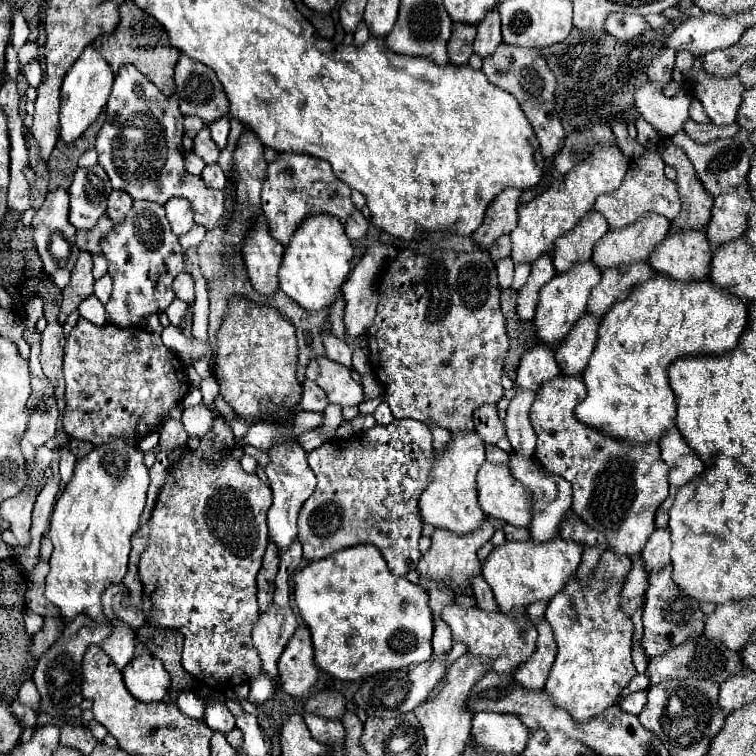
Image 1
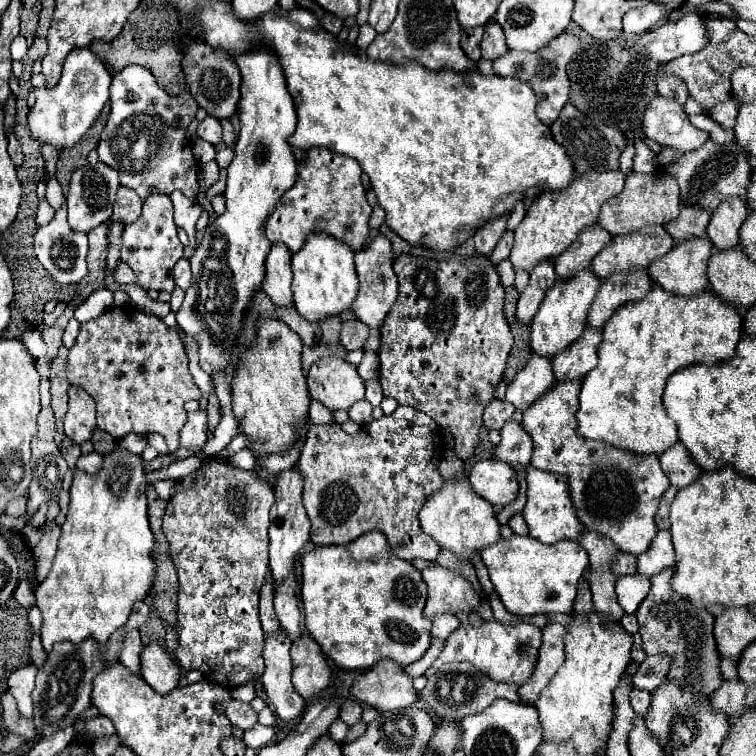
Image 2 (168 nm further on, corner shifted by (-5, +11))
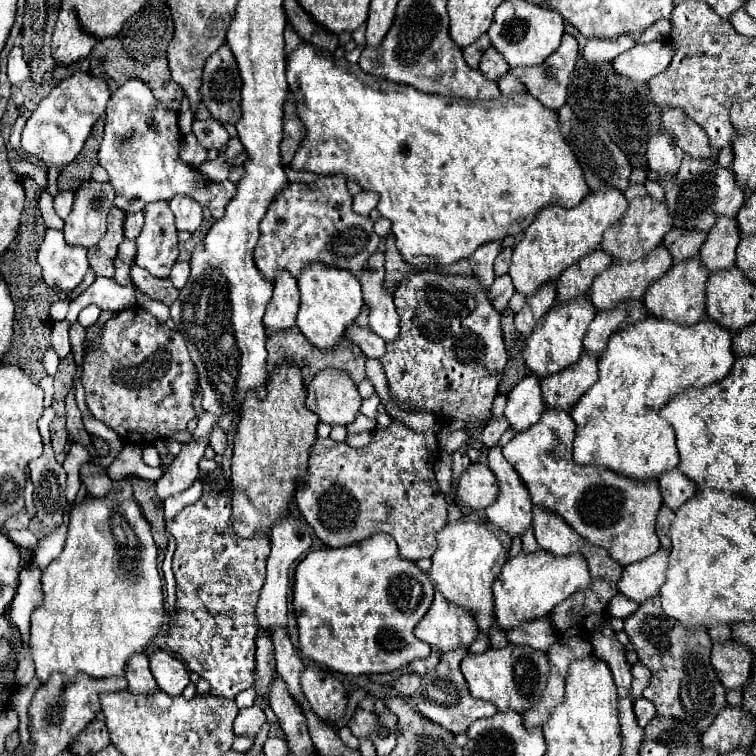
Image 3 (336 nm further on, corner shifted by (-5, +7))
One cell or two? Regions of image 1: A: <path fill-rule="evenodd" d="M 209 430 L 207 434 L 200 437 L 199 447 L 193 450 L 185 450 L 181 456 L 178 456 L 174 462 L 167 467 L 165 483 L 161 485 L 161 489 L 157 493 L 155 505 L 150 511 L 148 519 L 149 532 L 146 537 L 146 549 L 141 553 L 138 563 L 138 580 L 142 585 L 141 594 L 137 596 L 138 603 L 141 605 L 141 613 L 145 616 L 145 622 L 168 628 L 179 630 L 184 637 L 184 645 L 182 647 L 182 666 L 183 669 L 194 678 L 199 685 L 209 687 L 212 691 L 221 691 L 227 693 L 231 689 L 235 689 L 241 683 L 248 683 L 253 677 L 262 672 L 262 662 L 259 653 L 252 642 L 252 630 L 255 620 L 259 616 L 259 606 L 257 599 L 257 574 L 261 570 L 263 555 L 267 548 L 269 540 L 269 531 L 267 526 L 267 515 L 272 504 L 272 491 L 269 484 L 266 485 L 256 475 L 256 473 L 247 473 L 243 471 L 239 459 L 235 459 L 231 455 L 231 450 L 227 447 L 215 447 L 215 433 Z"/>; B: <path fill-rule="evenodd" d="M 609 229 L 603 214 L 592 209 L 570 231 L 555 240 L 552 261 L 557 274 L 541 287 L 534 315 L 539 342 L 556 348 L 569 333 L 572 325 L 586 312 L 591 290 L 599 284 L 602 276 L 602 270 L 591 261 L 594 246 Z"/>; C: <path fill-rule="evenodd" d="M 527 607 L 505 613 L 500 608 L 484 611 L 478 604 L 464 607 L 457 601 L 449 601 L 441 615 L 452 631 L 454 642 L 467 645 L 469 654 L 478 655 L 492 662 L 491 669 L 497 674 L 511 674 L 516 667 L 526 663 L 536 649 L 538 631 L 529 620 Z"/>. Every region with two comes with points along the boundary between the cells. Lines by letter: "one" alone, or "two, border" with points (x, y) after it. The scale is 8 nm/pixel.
A: one
B: two, border (590, 260), (581, 259), (566, 270), (557, 273)
C: one

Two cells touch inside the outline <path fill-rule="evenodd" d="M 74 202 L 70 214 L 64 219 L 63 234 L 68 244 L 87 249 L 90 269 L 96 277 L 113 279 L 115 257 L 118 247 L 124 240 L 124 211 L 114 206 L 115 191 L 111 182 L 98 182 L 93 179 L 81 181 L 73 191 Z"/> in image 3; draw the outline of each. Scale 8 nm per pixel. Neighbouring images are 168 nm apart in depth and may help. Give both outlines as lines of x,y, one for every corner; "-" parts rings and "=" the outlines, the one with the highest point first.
86,179
73,193
73,206
64,219
64,239
73,246
95,247
107,232
108,213
114,207
113,185
=
116,206
112,207
108,213
107,232
95,247
87,249
87,257
90,269
96,277
113,279
115,257
118,247
124,240
123,222
125,219
124,211

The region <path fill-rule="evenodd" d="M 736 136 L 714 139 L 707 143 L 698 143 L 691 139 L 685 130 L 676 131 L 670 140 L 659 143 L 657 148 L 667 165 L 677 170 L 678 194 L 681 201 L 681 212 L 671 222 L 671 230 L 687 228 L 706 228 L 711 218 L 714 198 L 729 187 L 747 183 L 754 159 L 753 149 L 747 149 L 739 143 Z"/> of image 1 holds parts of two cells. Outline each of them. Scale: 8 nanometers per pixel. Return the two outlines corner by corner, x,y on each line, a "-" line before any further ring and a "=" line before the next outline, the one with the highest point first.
680,130
676,131
674,137
671,137
670,140
672,144
683,149
683,152
689,157
696,169
697,177
712,197
718,197
722,191
726,191
729,187
747,183
755,151
747,149
743,143
739,143
736,136
714,139
703,144
691,139
685,130
=
664,140
657,146
663,161
677,170
678,194
681,201
681,212
671,222
671,230
687,228
706,228
711,218
714,197
706,191
701,183
693,163
683,149

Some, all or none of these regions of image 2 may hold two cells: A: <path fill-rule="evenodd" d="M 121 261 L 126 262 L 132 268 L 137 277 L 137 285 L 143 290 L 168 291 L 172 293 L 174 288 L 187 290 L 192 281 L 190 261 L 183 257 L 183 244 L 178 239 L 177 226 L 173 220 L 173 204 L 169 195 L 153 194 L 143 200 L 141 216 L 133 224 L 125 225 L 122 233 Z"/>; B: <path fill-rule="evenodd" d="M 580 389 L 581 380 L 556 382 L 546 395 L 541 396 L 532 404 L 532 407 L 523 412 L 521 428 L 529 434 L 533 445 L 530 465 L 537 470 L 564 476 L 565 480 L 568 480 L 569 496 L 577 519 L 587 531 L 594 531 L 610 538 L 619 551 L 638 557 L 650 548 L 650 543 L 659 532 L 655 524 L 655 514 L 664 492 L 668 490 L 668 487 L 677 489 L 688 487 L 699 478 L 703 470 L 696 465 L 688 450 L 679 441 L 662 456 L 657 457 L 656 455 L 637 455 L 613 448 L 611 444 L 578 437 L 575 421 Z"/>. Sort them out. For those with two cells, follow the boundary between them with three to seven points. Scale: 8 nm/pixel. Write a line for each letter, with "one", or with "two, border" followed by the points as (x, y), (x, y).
A: two, border (183, 257), (171, 270), (175, 286)
B: two, border (659, 457), (659, 467), (671, 486)

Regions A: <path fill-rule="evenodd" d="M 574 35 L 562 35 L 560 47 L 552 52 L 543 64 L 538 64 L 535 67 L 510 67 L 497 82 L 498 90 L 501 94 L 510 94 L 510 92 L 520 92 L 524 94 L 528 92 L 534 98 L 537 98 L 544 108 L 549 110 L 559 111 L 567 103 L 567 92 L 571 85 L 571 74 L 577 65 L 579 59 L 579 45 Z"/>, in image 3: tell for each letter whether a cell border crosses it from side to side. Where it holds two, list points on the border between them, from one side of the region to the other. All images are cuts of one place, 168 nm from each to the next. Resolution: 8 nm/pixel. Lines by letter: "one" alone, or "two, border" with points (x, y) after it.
A: two, border (509, 71), (523, 84), (527, 91)

